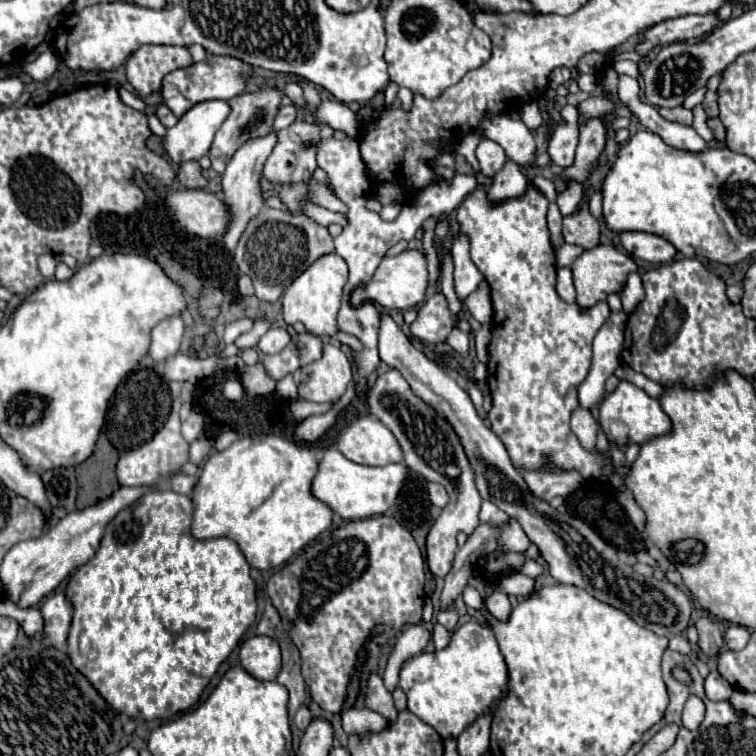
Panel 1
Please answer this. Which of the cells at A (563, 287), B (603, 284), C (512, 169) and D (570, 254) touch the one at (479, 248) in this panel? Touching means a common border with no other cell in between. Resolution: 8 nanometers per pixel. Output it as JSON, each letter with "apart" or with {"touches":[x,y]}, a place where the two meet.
{"A":{"touches":[557,292]},"B":{"touches":[588,307]},"C":{"touches":[508,197]},"D":{"touches":[554,259]}}

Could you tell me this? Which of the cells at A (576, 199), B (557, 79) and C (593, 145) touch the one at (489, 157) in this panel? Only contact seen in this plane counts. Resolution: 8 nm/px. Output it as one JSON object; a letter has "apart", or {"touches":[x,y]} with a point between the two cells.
{"A":"apart","B":"apart","C":"apart"}

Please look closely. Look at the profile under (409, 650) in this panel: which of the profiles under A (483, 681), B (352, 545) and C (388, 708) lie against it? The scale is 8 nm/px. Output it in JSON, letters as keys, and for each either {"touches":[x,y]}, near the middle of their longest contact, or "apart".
{"A":{"touches":[403,662]},"B":{"touches":[409,624]},"C":{"touches":[384,685]}}

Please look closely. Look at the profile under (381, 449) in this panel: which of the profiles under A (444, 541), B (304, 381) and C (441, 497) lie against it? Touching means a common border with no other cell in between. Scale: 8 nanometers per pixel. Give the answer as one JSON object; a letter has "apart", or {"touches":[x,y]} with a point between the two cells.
{"A":{"touches":[391,433]},"B":"apart","C":"apart"}

